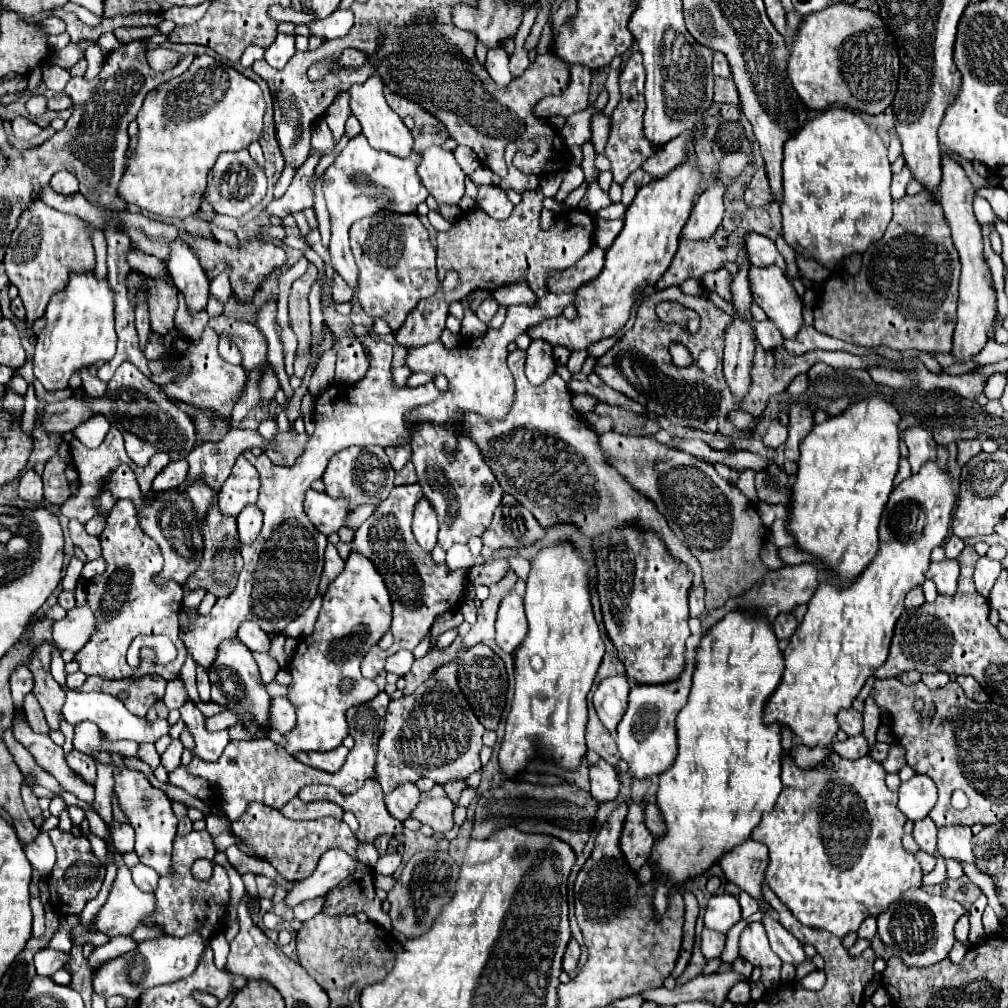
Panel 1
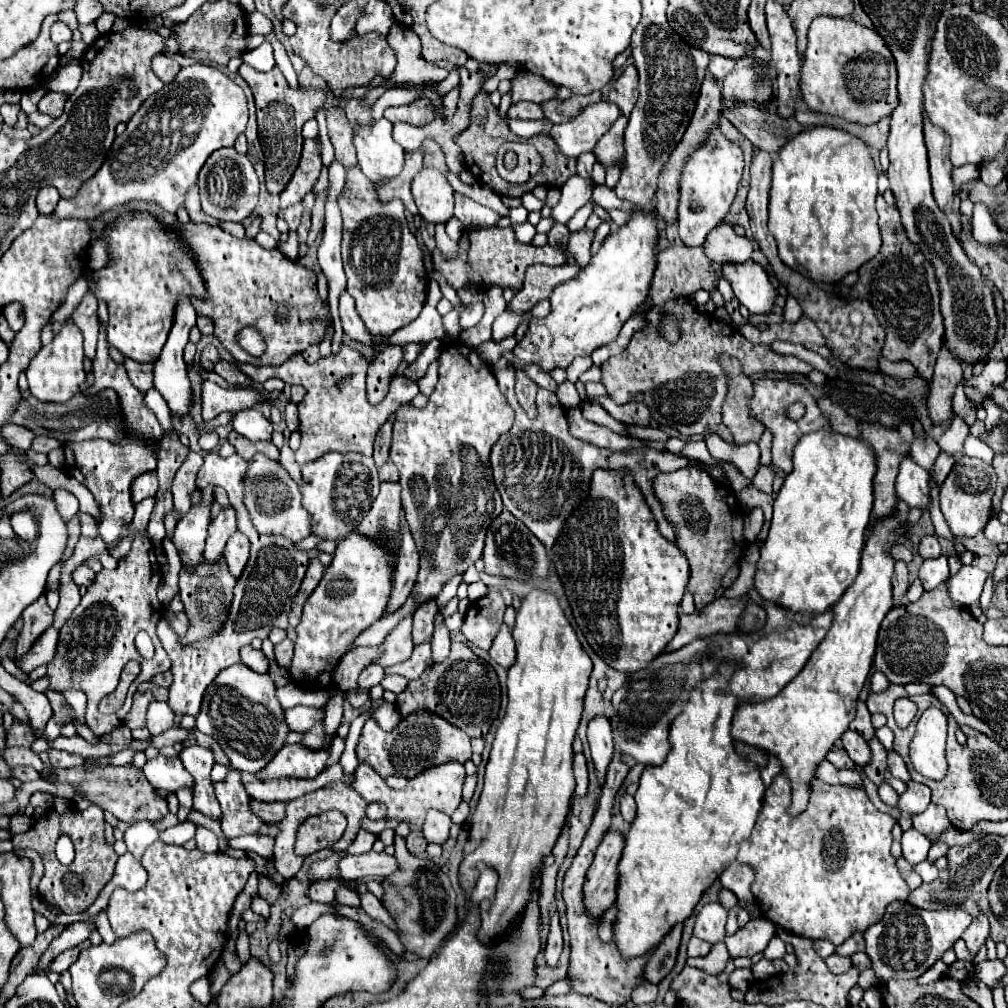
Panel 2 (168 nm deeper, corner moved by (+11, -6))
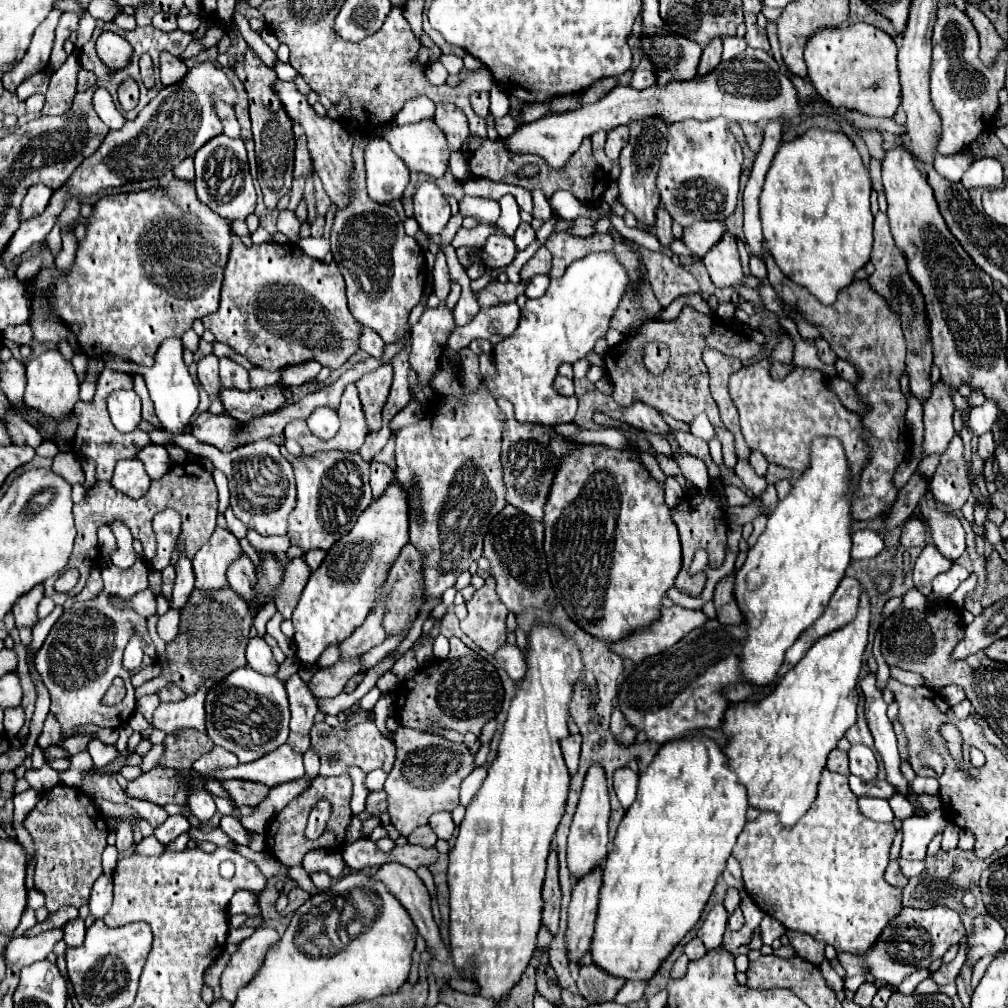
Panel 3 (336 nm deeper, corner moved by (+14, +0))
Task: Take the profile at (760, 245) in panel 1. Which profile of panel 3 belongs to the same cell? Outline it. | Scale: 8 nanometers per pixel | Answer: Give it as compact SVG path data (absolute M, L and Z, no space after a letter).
M700 222L692 224L692 228L684 228L682 242L698 256L704 256L726 232L726 226L722 222Z

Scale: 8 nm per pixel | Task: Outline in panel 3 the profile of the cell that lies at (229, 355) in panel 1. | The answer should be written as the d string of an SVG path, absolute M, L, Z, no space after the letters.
M222 358L220 360L220 378L222 378L222 386L224 388L238 388L238 390L250 390L250 382L248 382L248 372L238 366L236 362Z

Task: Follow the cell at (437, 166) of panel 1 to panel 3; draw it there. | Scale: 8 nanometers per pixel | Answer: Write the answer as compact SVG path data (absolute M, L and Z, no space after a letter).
M424 182L414 194L414 218L428 236L440 234L450 220L450 206L434 182Z

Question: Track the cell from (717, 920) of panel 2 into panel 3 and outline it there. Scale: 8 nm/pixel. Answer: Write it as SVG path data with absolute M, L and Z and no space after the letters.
M716 904L708 912L702 926L698 928L698 938L704 942L706 950L714 950L714 948L718 948L722 944L726 922L728 922L728 912L724 910L722 904Z

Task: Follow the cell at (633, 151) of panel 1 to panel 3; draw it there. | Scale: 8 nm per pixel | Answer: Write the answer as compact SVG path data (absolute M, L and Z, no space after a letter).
M642 58L640 66L632 74L630 86L632 88L648 88L652 84L656 84L656 68L654 68L654 64L650 64L648 58Z

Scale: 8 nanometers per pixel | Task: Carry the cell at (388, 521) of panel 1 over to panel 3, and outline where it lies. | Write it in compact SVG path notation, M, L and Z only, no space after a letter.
M374 460L370 462L370 486L372 486L374 498L378 498L392 480L394 480L394 472L386 464L374 462Z

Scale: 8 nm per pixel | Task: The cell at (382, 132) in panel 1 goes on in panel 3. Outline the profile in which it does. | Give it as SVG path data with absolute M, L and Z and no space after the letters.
M376 138L366 148L366 184L368 196L380 204L402 198L410 172L400 156L396 156L384 138Z

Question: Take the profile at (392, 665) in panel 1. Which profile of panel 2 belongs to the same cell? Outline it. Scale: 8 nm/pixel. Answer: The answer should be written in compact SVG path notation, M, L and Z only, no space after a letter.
M379 664L367 666L367 670L363 670L363 674L359 676L359 688L371 688L371 686L379 684L383 674L385 674L383 666L379 666Z

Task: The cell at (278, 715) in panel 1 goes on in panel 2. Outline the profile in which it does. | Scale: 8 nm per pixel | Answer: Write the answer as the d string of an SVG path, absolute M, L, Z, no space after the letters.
M295 706L285 710L285 722L291 732L305 732L309 730L317 720L321 720L325 714L323 708L307 708L307 706Z

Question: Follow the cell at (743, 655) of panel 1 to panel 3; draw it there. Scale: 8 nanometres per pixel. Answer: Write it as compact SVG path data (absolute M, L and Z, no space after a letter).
M696 734L692 738L680 738L674 742L668 742L660 748L660 752L656 754L654 762L648 766L648 770L644 774L640 774L640 784L638 784L638 796L634 800L634 804L628 808L628 812L624 814L620 828L616 832L616 838L612 842L612 850L608 852L608 858L602 866L602 888L600 888L600 902L598 902L598 920L596 920L596 928L594 928L594 936L592 936L592 962L604 970L610 976L616 978L624 978L624 980L642 980L642 982L650 982L656 974L656 970L660 968L660 964L672 954L672 950L678 946L678 942L696 926L696 922L702 916L702 910L710 898L712 888L716 886L718 876L724 872L726 868L726 860L732 854L732 848L736 844L738 834L742 832L744 824L746 824L746 810L748 810L748 798L746 798L746 788L744 784L740 784L738 776L730 770L728 760L724 758L722 750L706 736Z

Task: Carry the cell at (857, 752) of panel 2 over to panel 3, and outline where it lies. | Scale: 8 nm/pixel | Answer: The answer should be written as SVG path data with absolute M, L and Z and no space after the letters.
M856 744L850 748L848 756L850 756L850 772L854 776L862 778L862 782L874 782L876 780L878 762L874 758L874 752L868 746Z

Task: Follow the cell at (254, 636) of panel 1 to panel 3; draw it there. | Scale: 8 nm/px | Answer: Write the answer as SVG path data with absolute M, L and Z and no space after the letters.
M260 636L250 638L248 648L246 648L246 658L248 658L248 666L260 674L276 674L280 668L270 646Z

